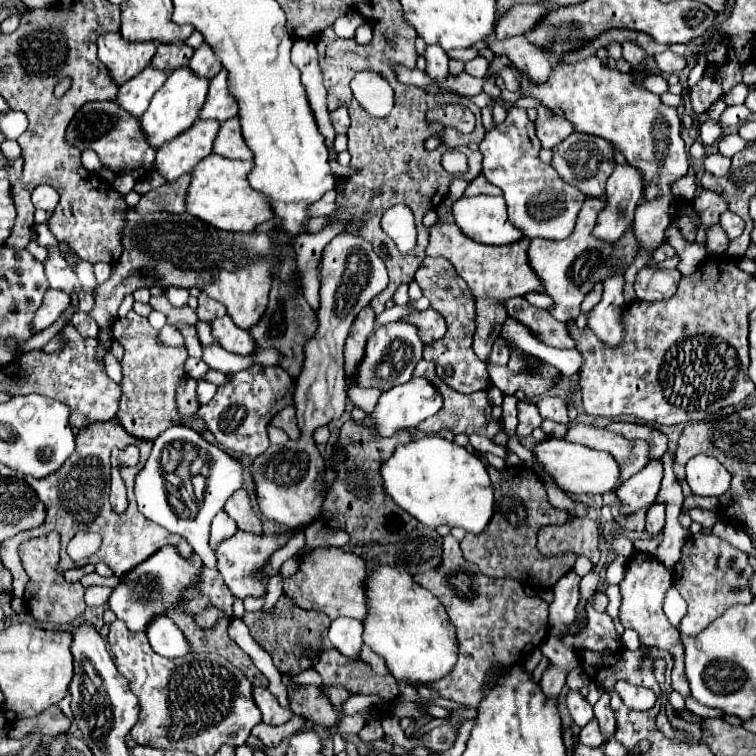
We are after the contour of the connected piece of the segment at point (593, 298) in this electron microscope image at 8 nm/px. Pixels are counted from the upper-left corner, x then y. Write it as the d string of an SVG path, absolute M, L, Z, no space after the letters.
M598 282L596 286L594 286L594 290L586 296L586 302L582 304L582 308L584 308L584 312L588 312L588 310L592 310L592 306L596 306L598 302L602 300L602 284Z

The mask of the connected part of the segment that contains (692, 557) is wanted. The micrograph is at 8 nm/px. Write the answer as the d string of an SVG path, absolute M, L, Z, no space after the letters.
M714 534L688 536L682 546L682 558L674 566L674 586L688 604L688 612L680 622L680 632L696 636L734 604L750 604L754 600L750 594L752 574L754 568L748 562L748 554L734 548L730 542Z

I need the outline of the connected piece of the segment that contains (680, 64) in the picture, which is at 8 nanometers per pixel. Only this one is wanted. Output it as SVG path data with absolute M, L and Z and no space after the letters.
M666 50L662 54L656 54L654 60L656 60L656 66L660 68L662 74L678 74L686 66L686 60L682 56L672 54L670 50Z

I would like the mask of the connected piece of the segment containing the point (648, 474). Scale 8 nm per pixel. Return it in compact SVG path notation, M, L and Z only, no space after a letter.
M650 460L638 474L634 474L616 490L620 514L628 516L638 510L650 508L656 502L660 480L662 480L662 462Z

